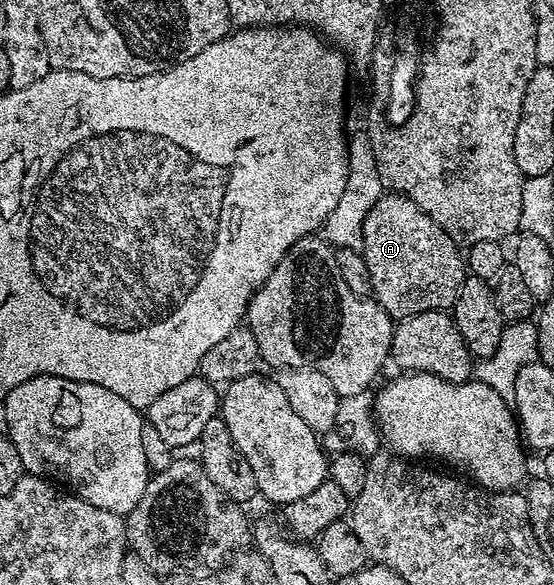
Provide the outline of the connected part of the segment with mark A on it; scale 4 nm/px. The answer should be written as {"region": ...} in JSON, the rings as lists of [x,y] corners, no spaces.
{"region":[[[386,192],[378,199],[375,205],[371,207],[371,211],[367,211],[367,219],[363,219],[363,239],[361,240],[360,250],[365,257],[367,271],[371,271],[372,296],[381,304],[383,311],[387,311],[389,316],[394,319],[419,315],[423,311],[435,311],[436,309],[442,311],[452,310],[455,299],[461,290],[461,285],[467,276],[467,261],[459,246],[445,234],[443,227],[439,227],[439,223],[435,223],[435,219],[431,219],[431,215],[427,215],[427,211],[423,211],[413,200],[409,197],[404,197],[402,193]]]}

